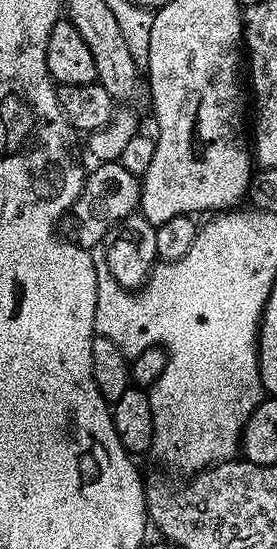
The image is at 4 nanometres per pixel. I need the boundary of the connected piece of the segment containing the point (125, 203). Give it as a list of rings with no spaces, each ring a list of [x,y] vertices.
[[[120,160],[102,161],[95,168],[98,169],[88,170],[81,193],[71,210],[74,233],[72,236],[76,244],[88,250],[100,246],[107,231],[111,231],[115,223],[127,219],[127,215],[138,212],[141,203],[140,180],[135,175],[131,175],[131,171],[127,171],[127,167],[123,167]]]

